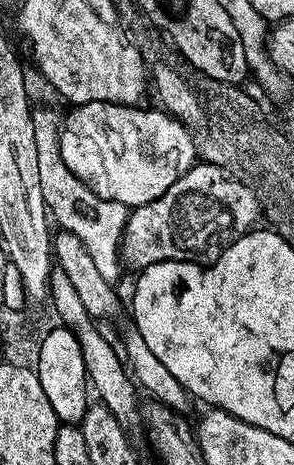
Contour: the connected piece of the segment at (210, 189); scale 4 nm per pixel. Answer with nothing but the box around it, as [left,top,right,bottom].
[121,163,261,271]

